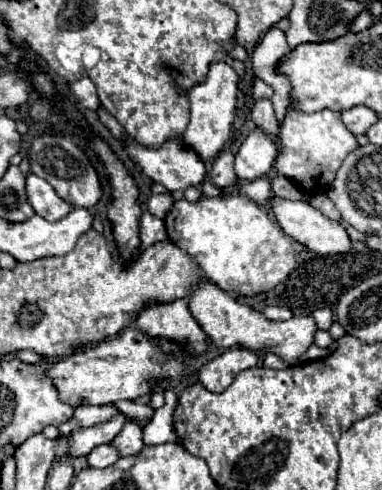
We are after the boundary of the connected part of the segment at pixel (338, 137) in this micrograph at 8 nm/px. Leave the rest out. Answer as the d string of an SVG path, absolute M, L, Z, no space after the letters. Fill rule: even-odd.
M288 107L284 125L280 127L280 153L274 161L274 169L278 175L298 185L304 193L312 195L330 187L346 155L350 155L358 147L360 145L356 137L346 129L346 125L340 119L340 113L322 109L318 113L306 115Z

